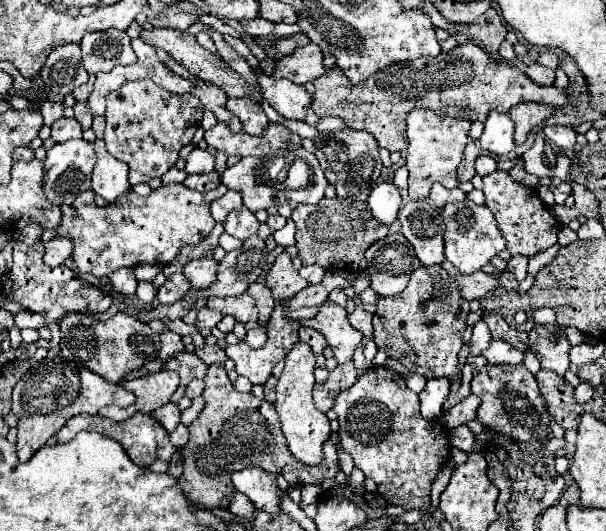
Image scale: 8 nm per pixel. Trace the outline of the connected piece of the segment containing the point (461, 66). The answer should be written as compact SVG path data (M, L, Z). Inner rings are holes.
M467 42L455 46L451 52L441 52L439 58L417 58L413 62L397 62L375 72L367 82L351 84L337 68L329 68L323 76L313 80L313 110L317 116L337 116L349 128L365 130L375 136L381 148L389 152L405 150L405 118L415 108L429 108L451 118L467 118L469 122L485 122L491 110L509 112L521 102L543 102L555 108L567 104L563 88L539 86L527 78L519 68L491 58L477 44Z

